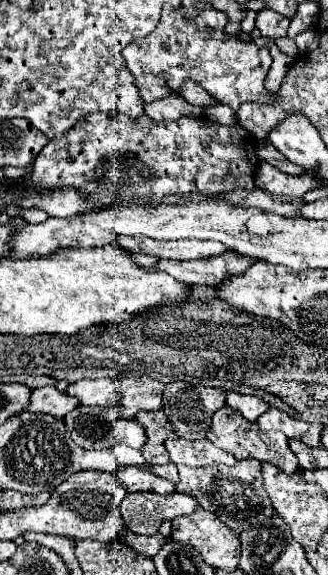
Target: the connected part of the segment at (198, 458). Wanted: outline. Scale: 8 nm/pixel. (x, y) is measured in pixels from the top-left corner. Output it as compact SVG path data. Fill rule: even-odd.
M208 438L202 440L166 440L164 448L170 454L170 462L186 464L186 466L212 466L218 462L222 450L216 448Z

